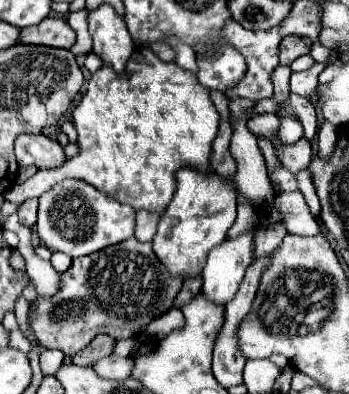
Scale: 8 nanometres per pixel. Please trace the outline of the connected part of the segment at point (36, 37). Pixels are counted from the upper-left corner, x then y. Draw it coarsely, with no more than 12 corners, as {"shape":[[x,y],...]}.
{"shape":[[47,17],[21,29],[19,43],[71,49],[75,31]]}

